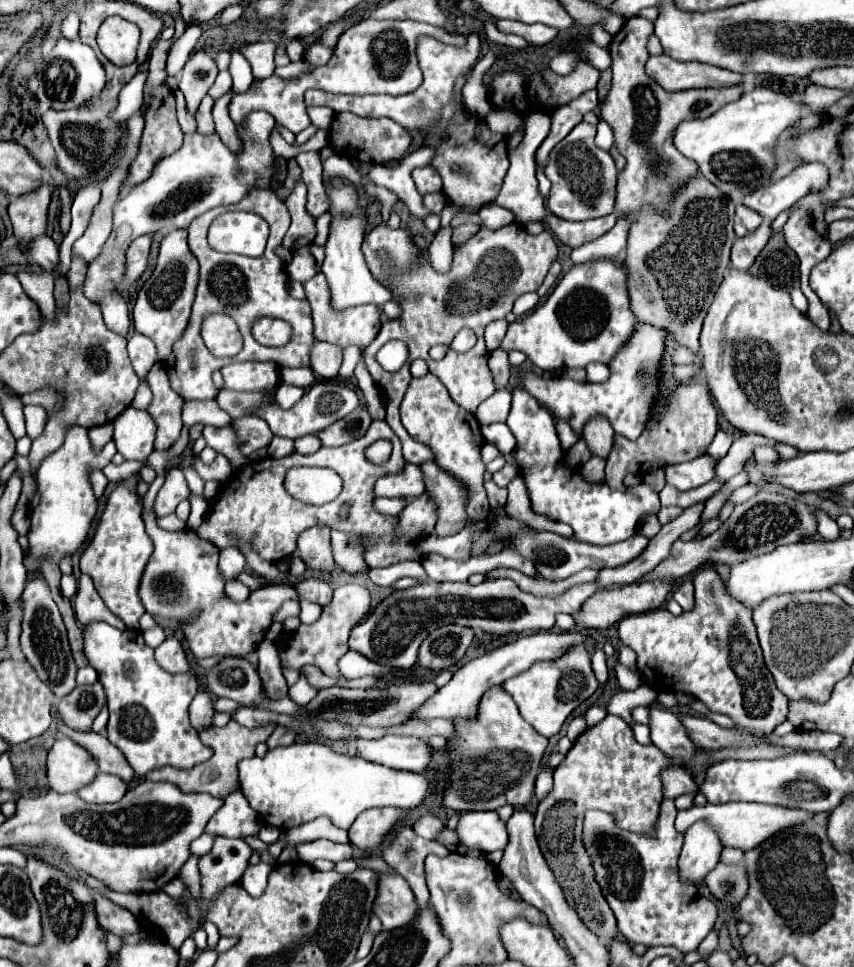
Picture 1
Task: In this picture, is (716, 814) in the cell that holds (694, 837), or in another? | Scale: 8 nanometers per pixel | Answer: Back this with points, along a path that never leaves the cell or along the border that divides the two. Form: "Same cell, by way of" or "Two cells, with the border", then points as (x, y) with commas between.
Two cells, with the border (684, 833), (692, 825), (695, 825), (695, 822), (705, 819), (719, 833), (725, 848)

